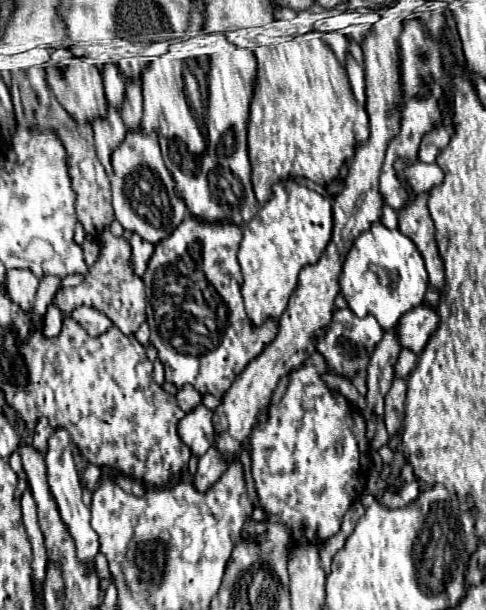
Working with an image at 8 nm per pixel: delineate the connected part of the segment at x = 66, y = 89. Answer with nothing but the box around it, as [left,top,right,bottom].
[44,56,106,124]

